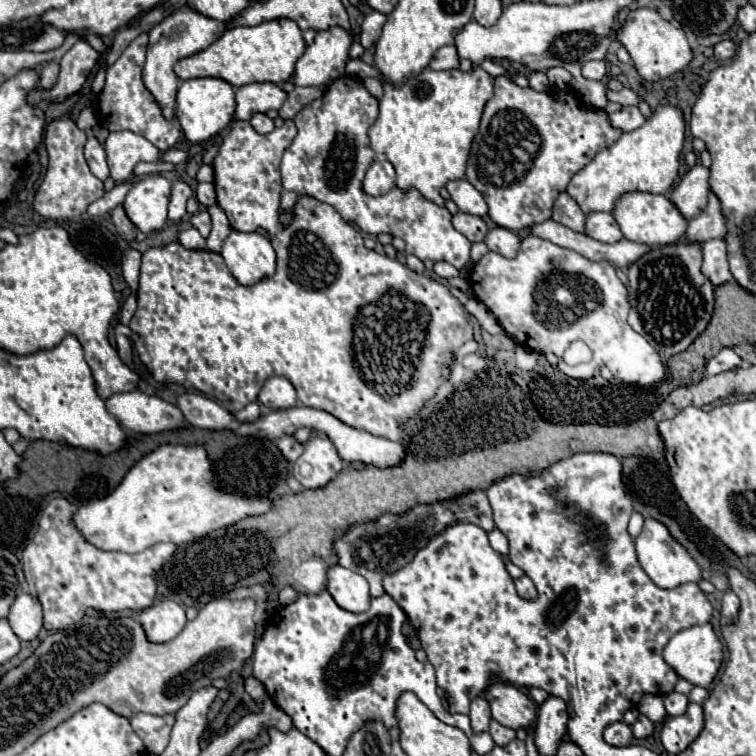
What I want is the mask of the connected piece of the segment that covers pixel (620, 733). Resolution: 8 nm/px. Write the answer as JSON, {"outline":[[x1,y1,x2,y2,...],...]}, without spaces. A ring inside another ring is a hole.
{"outline":[[617,721,617,723,607,725,603,737,605,737,605,741,609,745,615,745,615,747,625,747,625,745,629,745,633,741,631,727,625,721]]}

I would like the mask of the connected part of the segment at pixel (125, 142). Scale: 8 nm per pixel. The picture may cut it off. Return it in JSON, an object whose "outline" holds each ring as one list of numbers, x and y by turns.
{"outline":[[115,131,105,141,105,153,111,177,117,183,129,181,133,177,133,167,141,161,157,163,159,149,145,137,131,131]]}

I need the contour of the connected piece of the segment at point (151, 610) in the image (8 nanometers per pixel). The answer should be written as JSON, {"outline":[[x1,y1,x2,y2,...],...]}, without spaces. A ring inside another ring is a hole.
{"outline":[[159,601,139,613,139,623,143,625,149,641,167,643,181,633,187,617,183,605,175,601]]}

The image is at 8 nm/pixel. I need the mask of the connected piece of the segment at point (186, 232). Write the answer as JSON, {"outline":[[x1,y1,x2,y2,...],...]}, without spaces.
{"outline":[[187,227,179,233,179,243,187,249,205,249,205,239,199,235,195,227]]}

